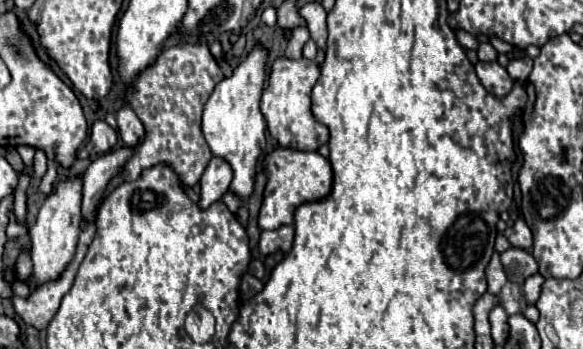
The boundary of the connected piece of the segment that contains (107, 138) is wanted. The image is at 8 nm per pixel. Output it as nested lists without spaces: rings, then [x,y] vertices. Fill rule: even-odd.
[[[97,121],[91,129],[91,137],[89,137],[89,143],[85,145],[85,149],[89,155],[93,155],[93,153],[103,155],[103,153],[109,153],[117,143],[119,143],[117,133],[105,121]]]

